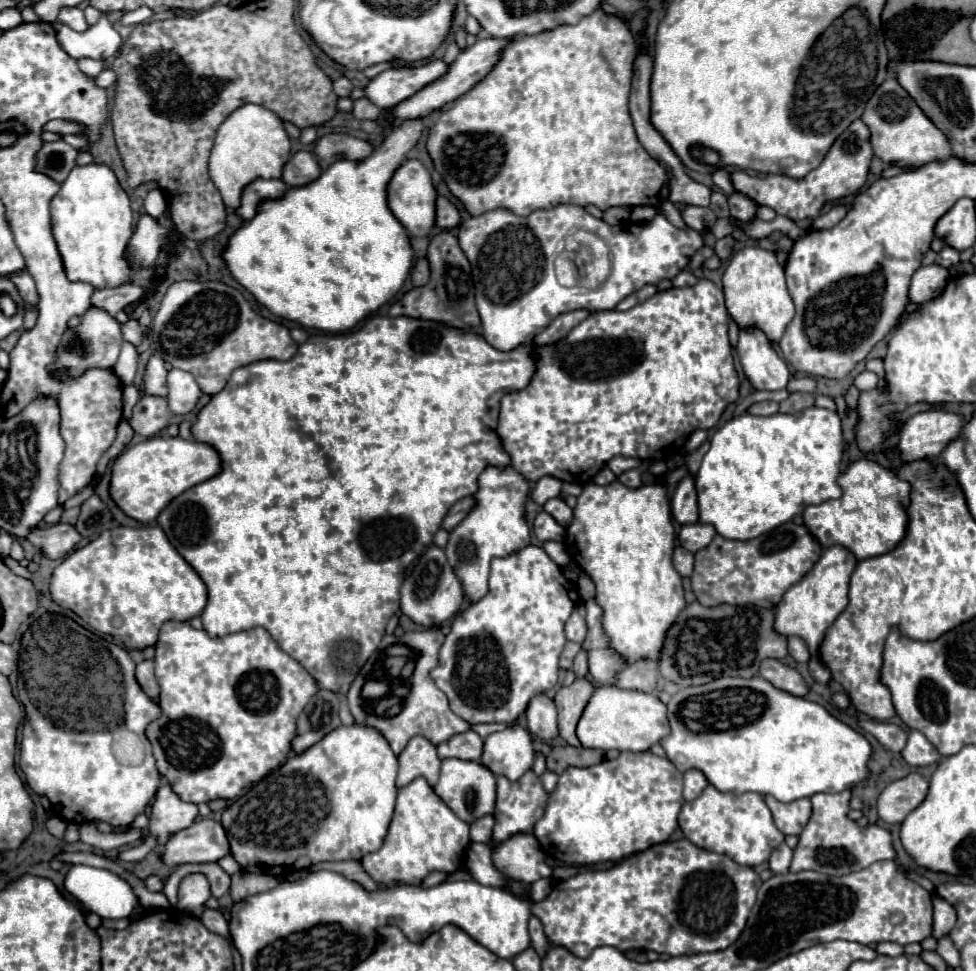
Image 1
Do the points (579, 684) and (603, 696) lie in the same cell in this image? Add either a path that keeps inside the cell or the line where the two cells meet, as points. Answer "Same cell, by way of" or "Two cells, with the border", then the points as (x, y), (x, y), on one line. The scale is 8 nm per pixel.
Two cells, with the border (581, 746), (576, 729), (579, 720), (584, 714), (584, 709), (588, 706), (588, 701), (597, 689), (597, 685)

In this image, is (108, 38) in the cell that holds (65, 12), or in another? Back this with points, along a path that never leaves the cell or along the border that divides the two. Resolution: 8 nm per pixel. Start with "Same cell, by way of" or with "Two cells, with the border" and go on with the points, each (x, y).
Two cells, with the border (55, 22), (61, 23), (62, 25), (68, 26), (70, 27), (70, 29), (79, 32), (87, 31), (89, 29), (89, 26)

